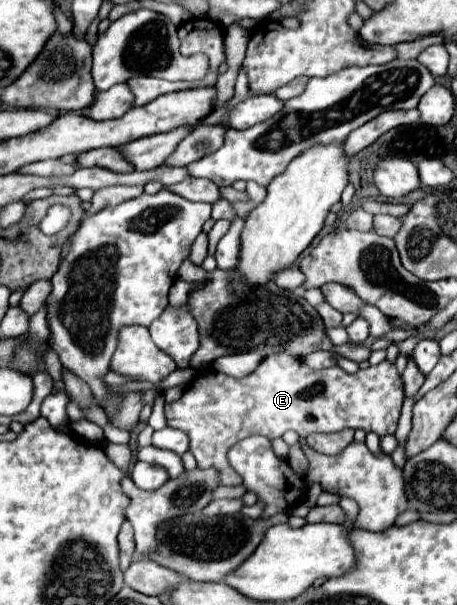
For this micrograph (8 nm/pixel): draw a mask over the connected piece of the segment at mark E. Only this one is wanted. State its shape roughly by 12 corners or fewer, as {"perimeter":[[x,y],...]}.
{"perimeter":[[271,355],[243,379],[199,373],[165,405],[199,469],[241,485],[249,435],[393,435],[395,363],[313,371]]}

